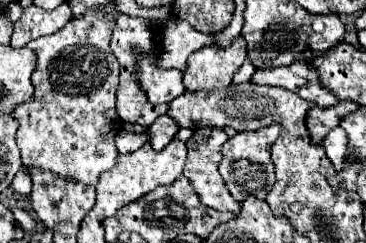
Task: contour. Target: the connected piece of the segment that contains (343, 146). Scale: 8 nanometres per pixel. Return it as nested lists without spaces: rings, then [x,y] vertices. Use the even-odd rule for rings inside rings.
[[[341,126],[333,128],[333,130],[325,136],[325,140],[323,140],[325,150],[327,150],[327,156],[331,156],[337,172],[339,172],[341,166],[343,166],[343,158],[345,158],[345,152],[347,152],[347,142],[349,142],[349,140],[347,140],[347,132],[345,132]]]

